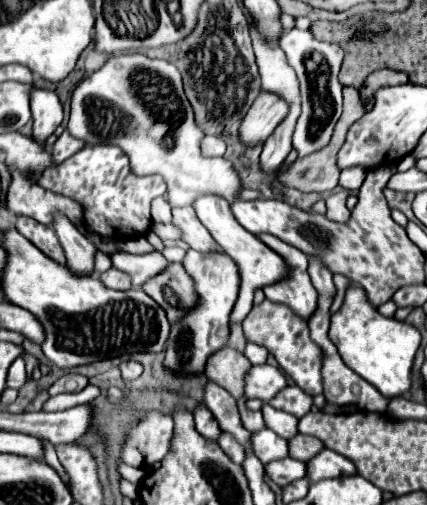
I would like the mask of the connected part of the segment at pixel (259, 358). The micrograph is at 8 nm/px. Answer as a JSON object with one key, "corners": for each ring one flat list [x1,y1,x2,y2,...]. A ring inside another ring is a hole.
{"corners":[[246,344,246,350,244,350,246,358,252,362,252,364,264,364,266,358,268,358,268,350,266,348,260,348,256,344]]}

